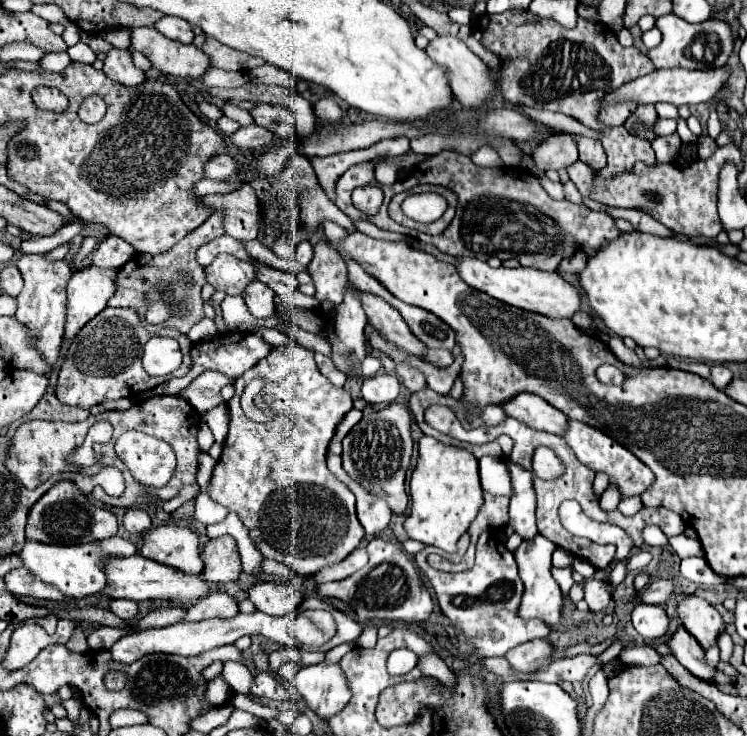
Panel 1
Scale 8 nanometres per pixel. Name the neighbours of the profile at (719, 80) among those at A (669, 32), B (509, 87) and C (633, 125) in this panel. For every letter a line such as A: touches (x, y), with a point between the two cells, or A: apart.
A: touches (691, 68)
B: touches (623, 84)
C: touches (645, 103)

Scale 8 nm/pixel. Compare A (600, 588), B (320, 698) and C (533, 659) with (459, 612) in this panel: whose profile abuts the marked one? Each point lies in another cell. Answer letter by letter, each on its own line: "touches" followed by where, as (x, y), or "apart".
A: apart
B: apart
C: touches (524, 642)

